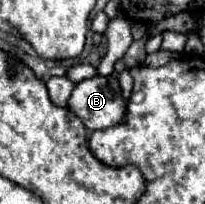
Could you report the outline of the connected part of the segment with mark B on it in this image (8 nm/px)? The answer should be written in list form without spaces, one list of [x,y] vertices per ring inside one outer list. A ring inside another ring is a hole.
[[[98,74],[78,82],[68,98],[68,108],[92,132],[120,124],[124,116],[124,100],[118,76]]]

